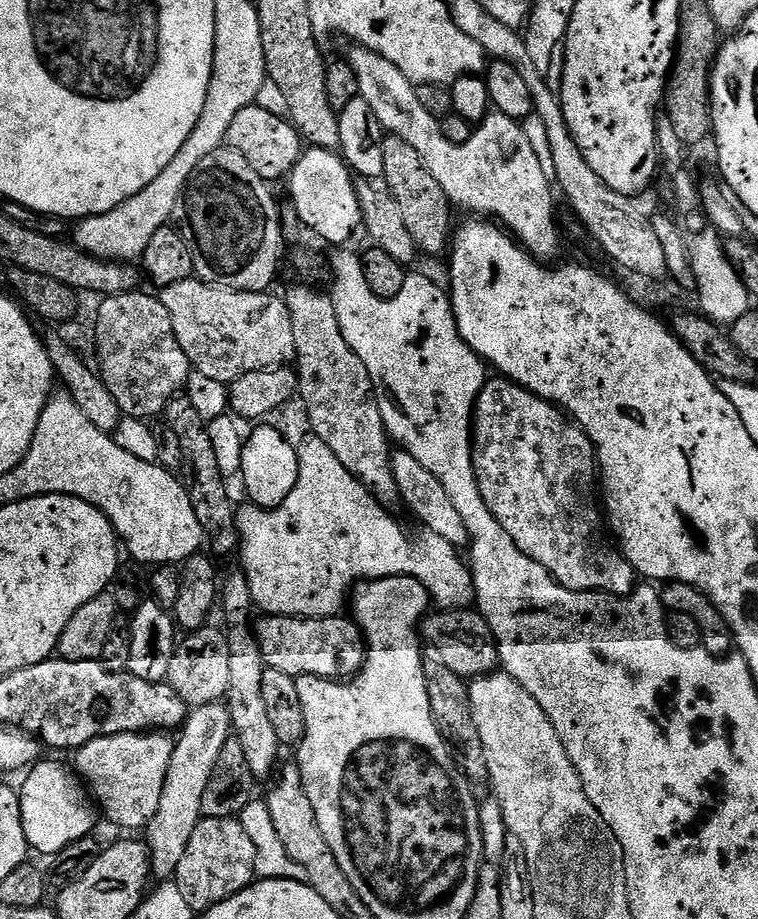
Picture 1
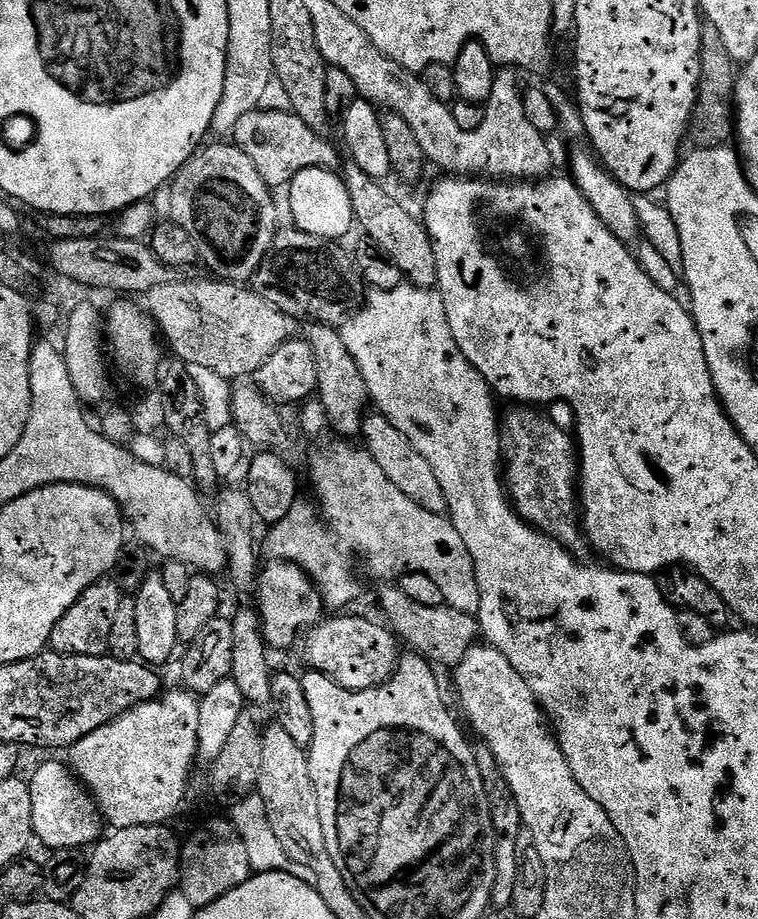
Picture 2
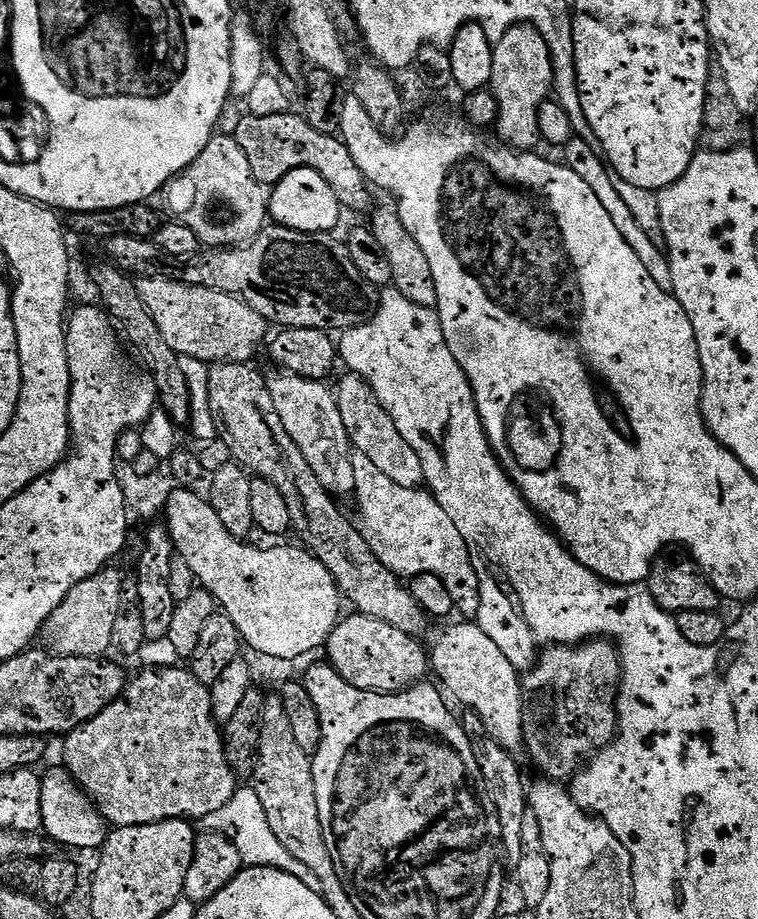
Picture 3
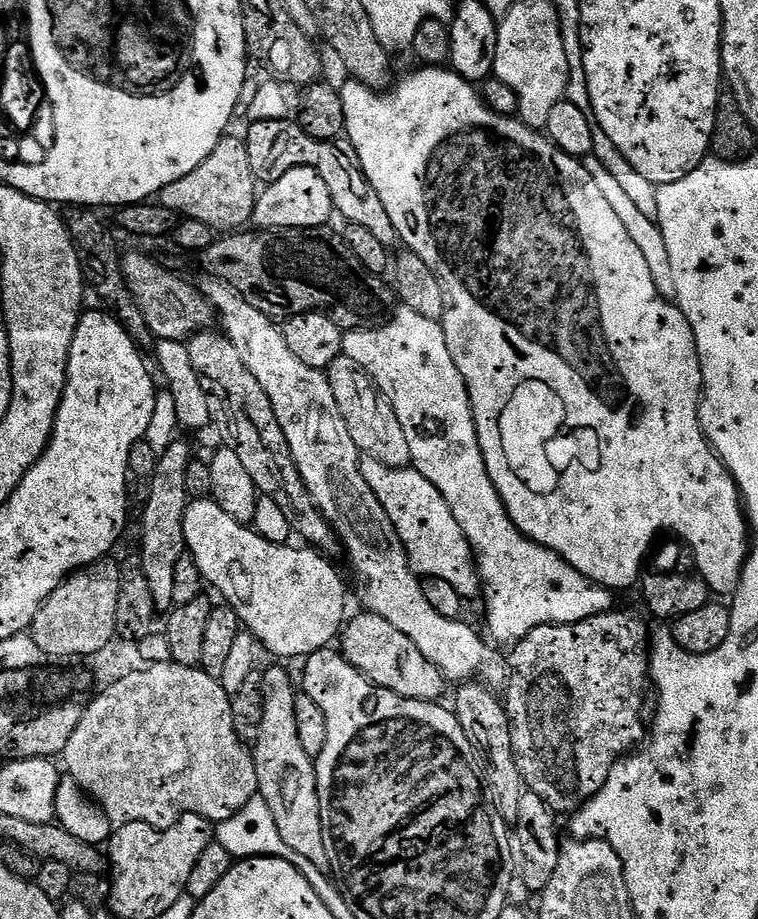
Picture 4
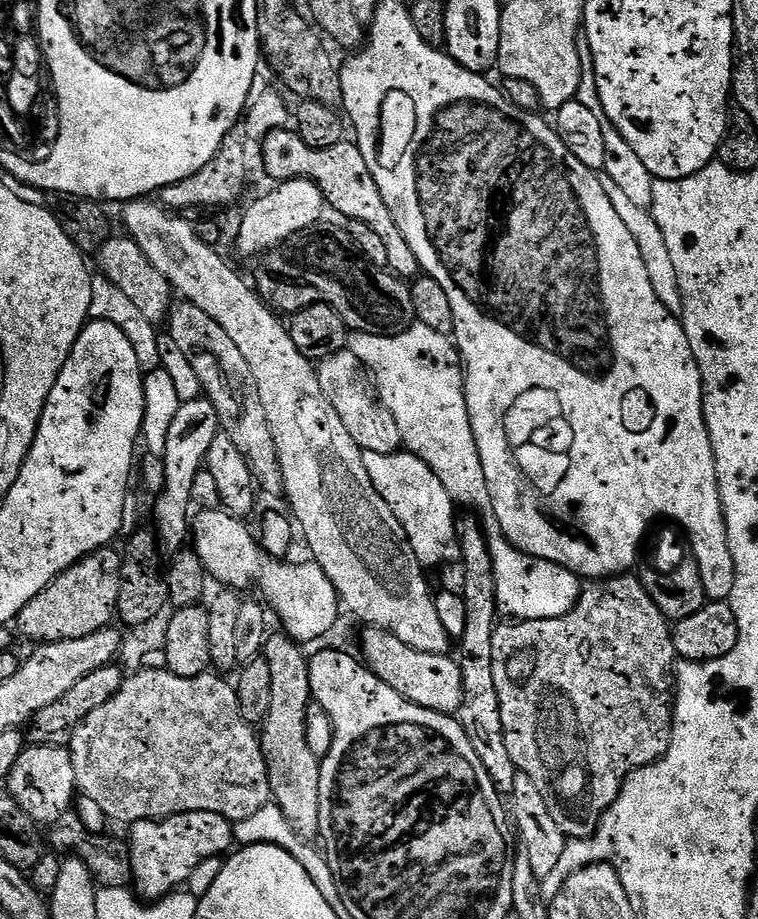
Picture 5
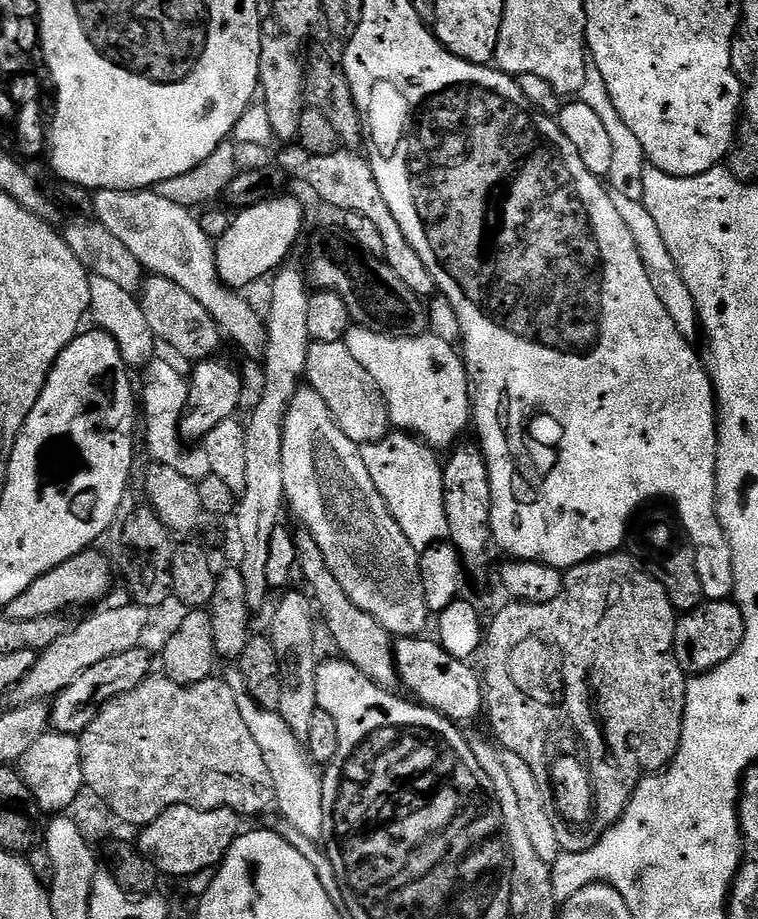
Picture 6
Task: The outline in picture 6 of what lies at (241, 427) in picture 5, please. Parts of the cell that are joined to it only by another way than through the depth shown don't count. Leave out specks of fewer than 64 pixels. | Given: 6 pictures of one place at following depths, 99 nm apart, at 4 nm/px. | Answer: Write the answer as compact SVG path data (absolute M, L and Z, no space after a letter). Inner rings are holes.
M149 275L145 279L139 293L139 304L145 312L147 325L154 336L162 342L170 342L170 346L182 353L182 358L190 362L211 360L217 355L222 341L220 328L214 322L214 318L191 294L186 294L178 282L170 282L170 278Z

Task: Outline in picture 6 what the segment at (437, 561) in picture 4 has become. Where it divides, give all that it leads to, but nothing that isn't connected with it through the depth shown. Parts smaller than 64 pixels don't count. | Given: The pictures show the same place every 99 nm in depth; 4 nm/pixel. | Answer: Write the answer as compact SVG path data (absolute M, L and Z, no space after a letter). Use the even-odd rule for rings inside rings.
M403 430L393 431L378 442L363 445L360 453L374 486L378 486L378 494L382 494L394 522L402 526L402 534L406 534L408 541L417 550L447 541L448 523L442 490L444 470L441 457L436 457L439 455L423 440Z

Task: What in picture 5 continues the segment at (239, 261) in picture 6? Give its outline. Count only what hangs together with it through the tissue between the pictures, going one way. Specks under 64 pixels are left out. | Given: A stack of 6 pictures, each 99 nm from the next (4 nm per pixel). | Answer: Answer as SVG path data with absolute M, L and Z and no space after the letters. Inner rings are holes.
M286 180L277 183L272 194L262 201L253 200L247 205L240 220L240 233L236 236L236 248L244 256L260 258L269 250L278 248L286 239L299 232L309 231L321 223L320 215L326 212L324 195L312 180Z

